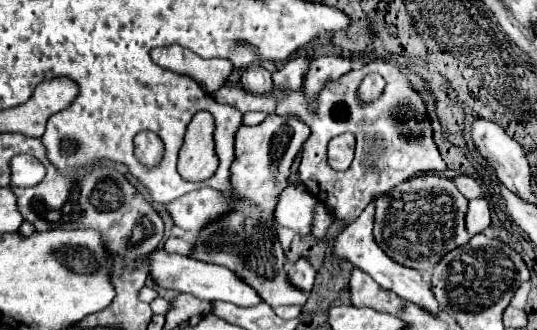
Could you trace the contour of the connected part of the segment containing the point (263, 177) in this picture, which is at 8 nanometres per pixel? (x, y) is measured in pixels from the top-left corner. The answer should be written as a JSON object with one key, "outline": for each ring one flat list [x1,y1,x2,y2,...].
{"outline":[[267,115,263,123,257,127,239,127,235,133,235,159,231,163,231,193,233,197,227,199,231,205,231,211,221,215,219,219,211,221,197,233,197,241,193,245,191,257,207,263,217,263,229,267,237,277,241,277,245,283,249,283,265,303,271,305,303,305,307,301,307,293,289,283,287,273,285,273,285,255,283,247,279,243,277,227,275,223,275,205,279,199,279,193,289,185,289,175,291,175,291,163,295,155,301,151,309,131,307,125,301,123,295,117,279,117,279,115]]}

